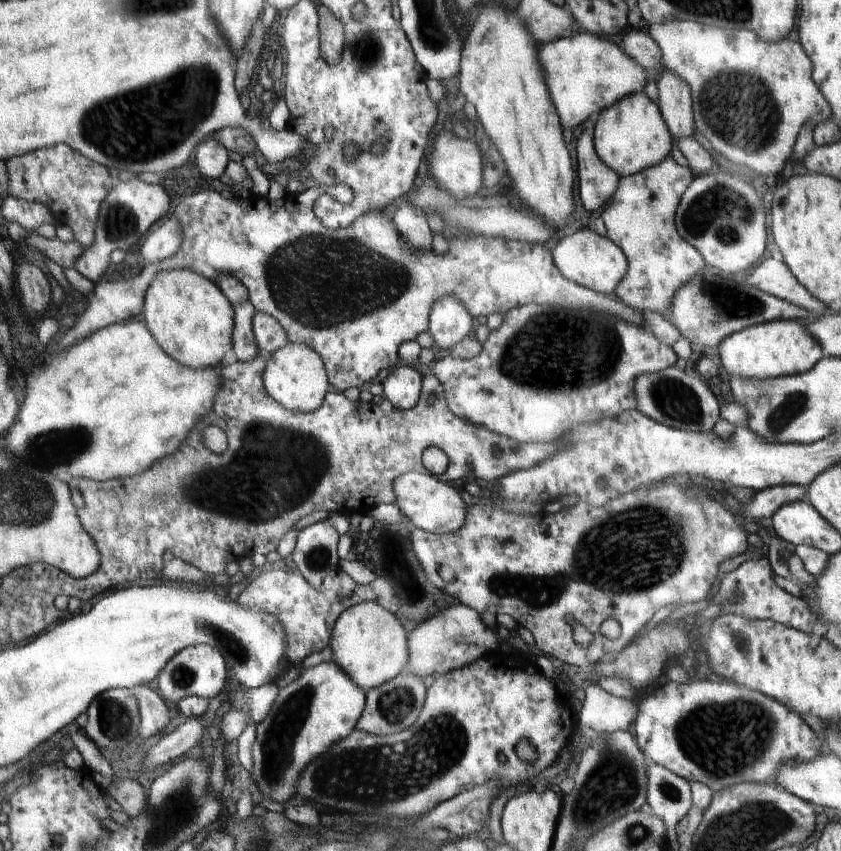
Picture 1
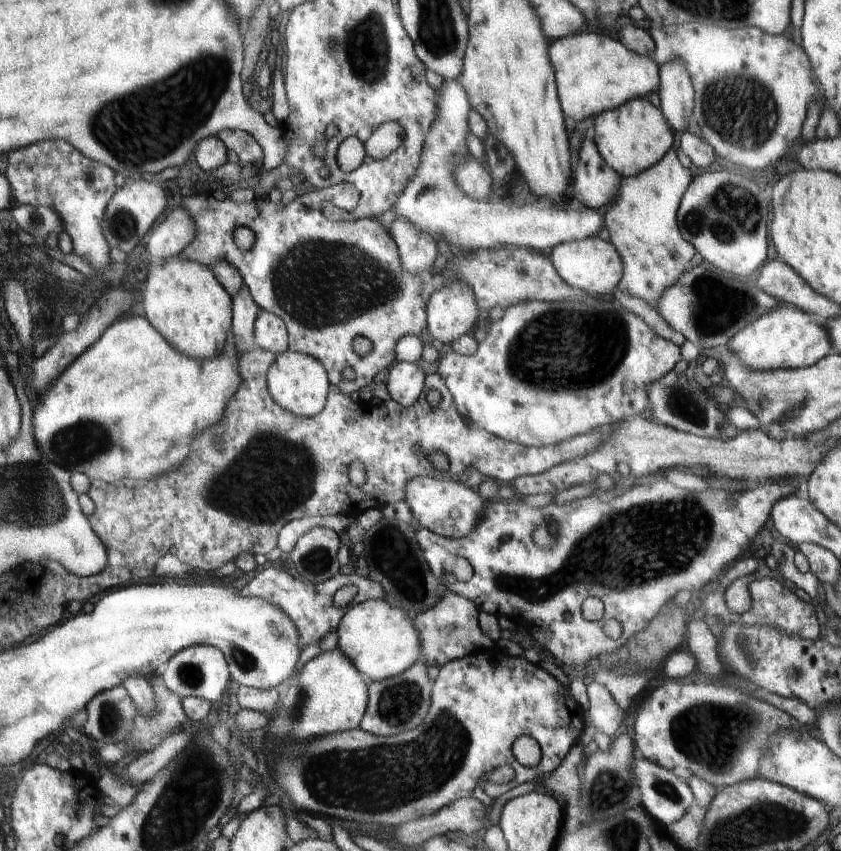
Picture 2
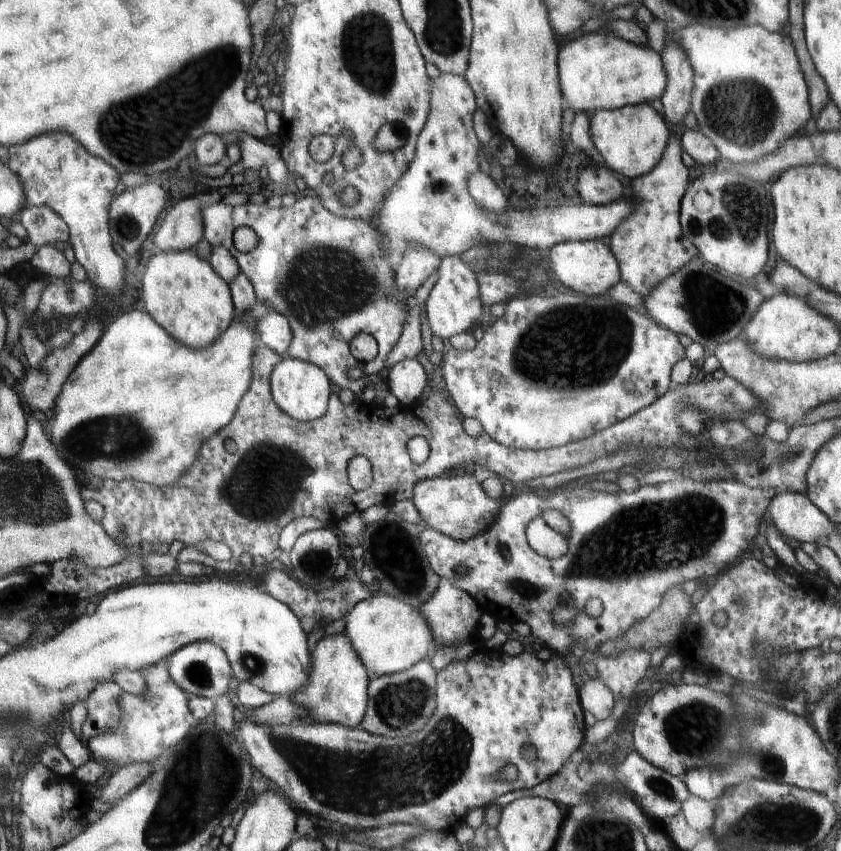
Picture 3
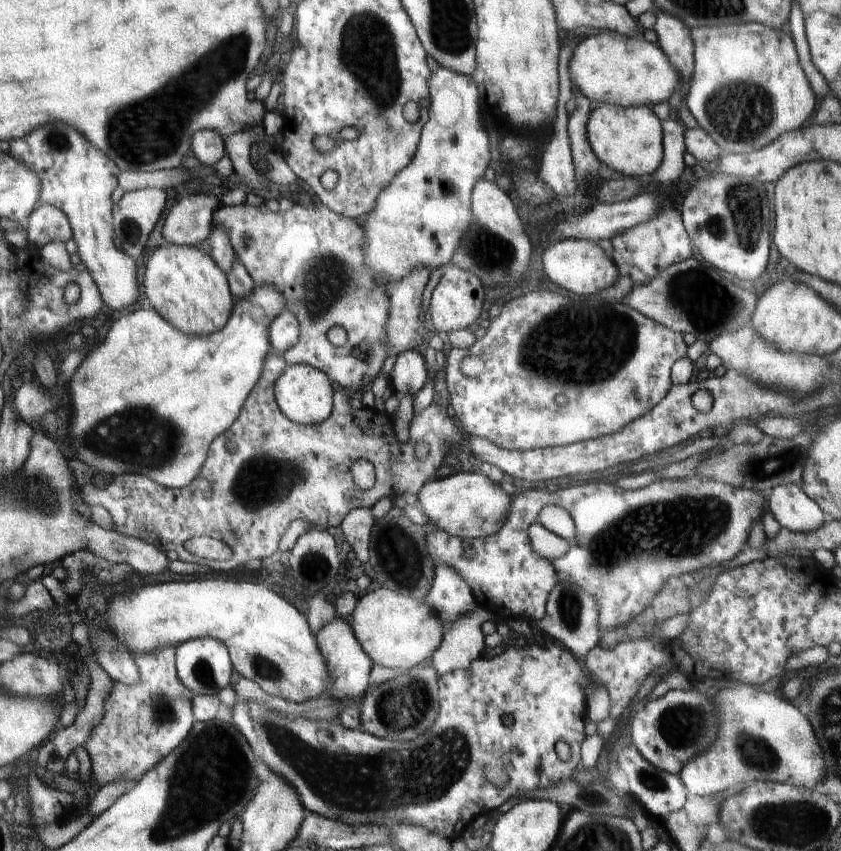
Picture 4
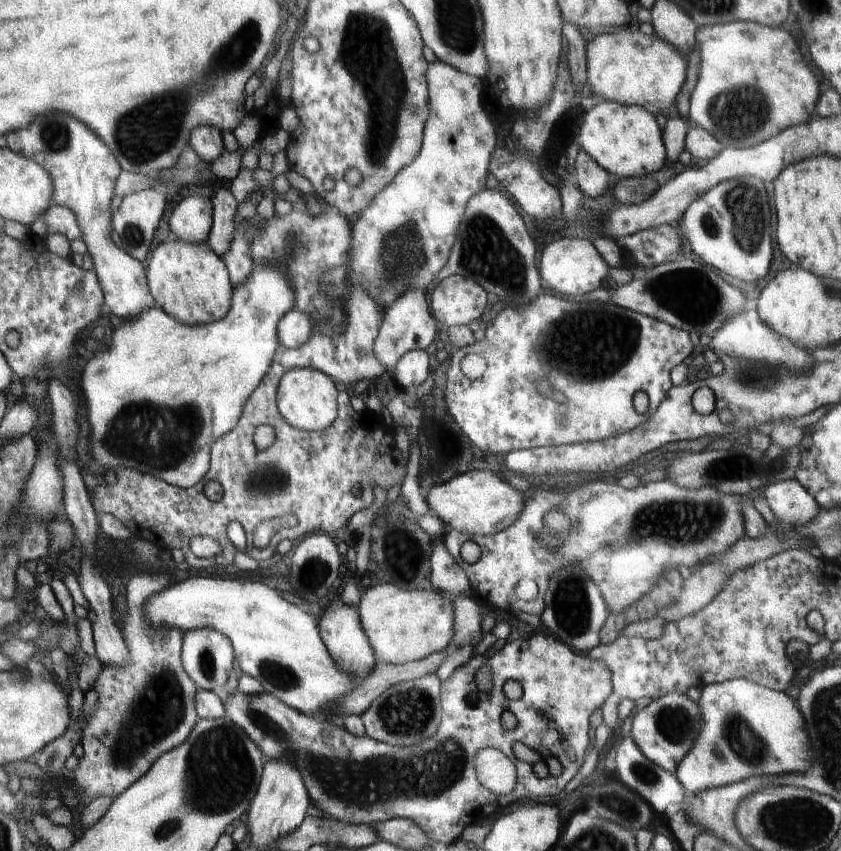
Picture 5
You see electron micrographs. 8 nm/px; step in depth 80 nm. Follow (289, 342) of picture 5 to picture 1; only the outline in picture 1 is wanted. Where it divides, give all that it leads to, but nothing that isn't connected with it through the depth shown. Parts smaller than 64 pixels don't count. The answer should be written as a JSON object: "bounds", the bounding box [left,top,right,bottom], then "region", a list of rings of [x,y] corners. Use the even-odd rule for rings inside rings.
{"bounds":[253,311,288,355],"region":[[[262,311],[253,316],[253,333],[263,355],[274,353],[288,343],[288,335],[281,323]]]}

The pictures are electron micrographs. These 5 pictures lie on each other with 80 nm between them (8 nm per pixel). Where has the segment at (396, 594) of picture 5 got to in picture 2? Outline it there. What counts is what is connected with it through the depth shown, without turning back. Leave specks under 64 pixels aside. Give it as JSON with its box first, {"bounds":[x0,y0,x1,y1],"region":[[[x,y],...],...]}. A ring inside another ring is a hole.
{"bounds":[338,599,421,684],"region":[[[382,599],[365,600],[356,606],[350,606],[348,612],[342,617],[341,624],[338,625],[338,648],[356,664],[360,674],[364,676],[366,684],[378,682],[390,677],[396,677],[416,664],[421,656],[421,640],[418,630],[414,628],[407,614],[392,608]]]}

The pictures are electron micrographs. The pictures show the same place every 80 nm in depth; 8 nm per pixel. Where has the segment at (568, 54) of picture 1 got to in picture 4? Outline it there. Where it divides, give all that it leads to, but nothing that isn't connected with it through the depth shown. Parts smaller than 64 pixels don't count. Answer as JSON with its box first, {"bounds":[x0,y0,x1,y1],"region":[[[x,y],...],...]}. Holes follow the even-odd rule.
{"bounds":[568,31,680,108],"region":[[[592,31],[592,34],[580,36],[573,48],[572,57],[568,64],[572,90],[577,89],[591,100],[593,108],[600,104],[637,107],[655,105],[670,100],[678,85],[680,72],[676,70],[668,55],[656,43],[651,43],[642,37],[627,37],[616,31]]]}

